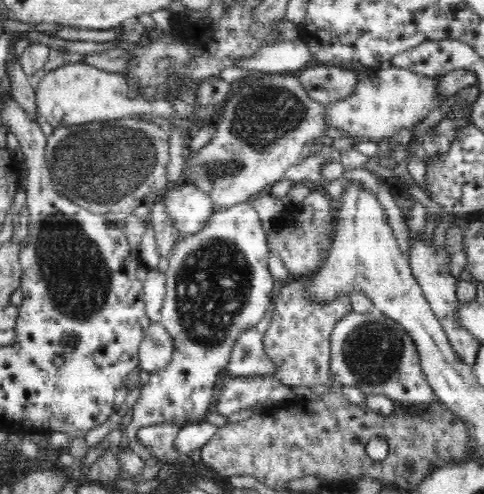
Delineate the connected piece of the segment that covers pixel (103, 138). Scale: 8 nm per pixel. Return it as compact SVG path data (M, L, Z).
M143 117L57 126L47 136L44 152L57 193L114 224L122 225L136 207L157 203L169 186L169 131Z

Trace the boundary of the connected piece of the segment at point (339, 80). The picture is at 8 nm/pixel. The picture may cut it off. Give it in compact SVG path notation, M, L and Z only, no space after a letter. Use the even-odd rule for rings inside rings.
M315 63L296 75L308 97L325 105L355 94L362 77L355 70Z

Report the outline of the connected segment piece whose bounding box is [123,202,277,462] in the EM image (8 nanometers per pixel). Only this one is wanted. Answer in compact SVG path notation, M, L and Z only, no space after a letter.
M250 202L218 209L210 216L208 224L191 235L182 236L171 250L166 275L166 296L161 312L162 326L174 341L171 361L160 370L150 373L149 381L140 386L141 394L134 404L132 422L124 428L123 445L144 462L152 458L152 452L140 443L138 431L146 426L163 423L177 424L181 428L190 424L202 424L206 414L214 411L216 389L231 357L232 347L238 335L248 327L260 322L277 286L270 274L267 232L260 225L260 217Z

